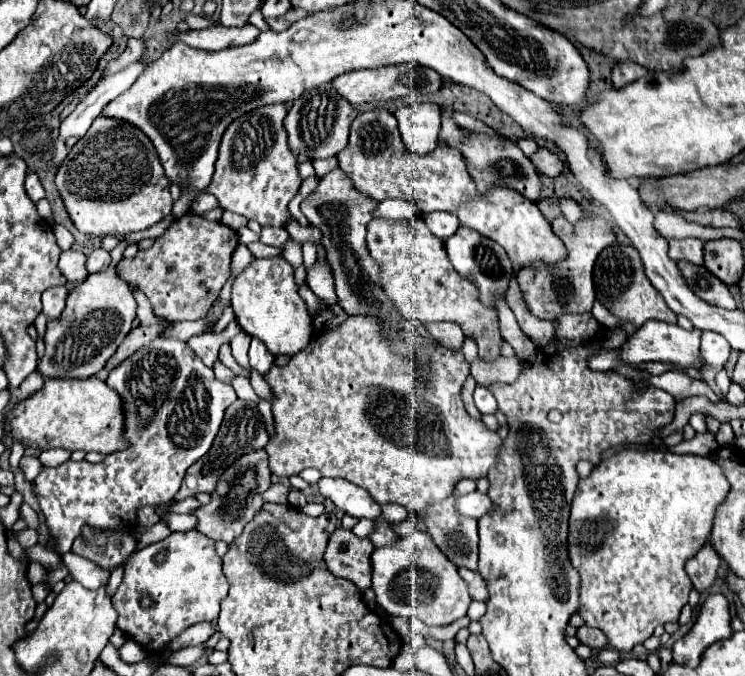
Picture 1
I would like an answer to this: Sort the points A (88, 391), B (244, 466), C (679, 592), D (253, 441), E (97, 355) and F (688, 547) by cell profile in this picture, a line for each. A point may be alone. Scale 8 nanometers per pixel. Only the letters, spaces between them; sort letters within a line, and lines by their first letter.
A
B
C F
D
E

